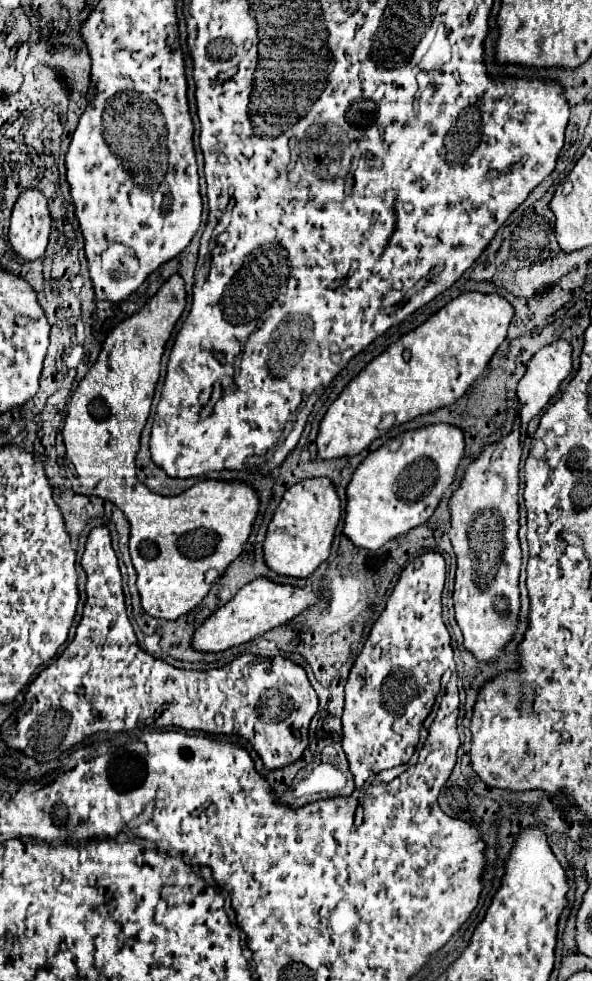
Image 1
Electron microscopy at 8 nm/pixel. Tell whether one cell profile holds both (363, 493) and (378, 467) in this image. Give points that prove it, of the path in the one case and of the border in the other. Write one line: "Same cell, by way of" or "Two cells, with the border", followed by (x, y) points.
Same cell, by way of (372, 481)

